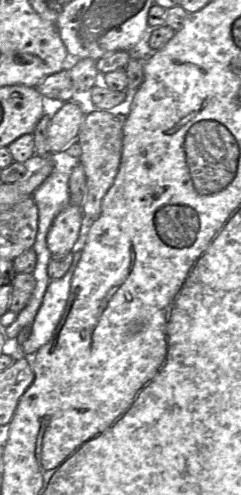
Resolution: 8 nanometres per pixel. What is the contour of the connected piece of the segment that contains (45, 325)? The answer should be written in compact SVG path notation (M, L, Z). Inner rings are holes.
M82 251L74 252L73 261L67 273L60 279L50 281L41 307L32 324L32 334L22 345L25 357L33 357L53 335L65 310L72 277L81 255Z

